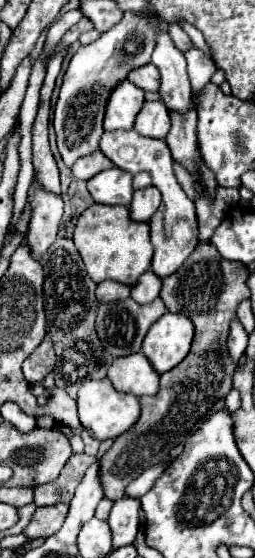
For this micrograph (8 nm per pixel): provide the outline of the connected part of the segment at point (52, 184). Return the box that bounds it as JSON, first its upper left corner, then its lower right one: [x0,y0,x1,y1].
[32,50,64,194]

